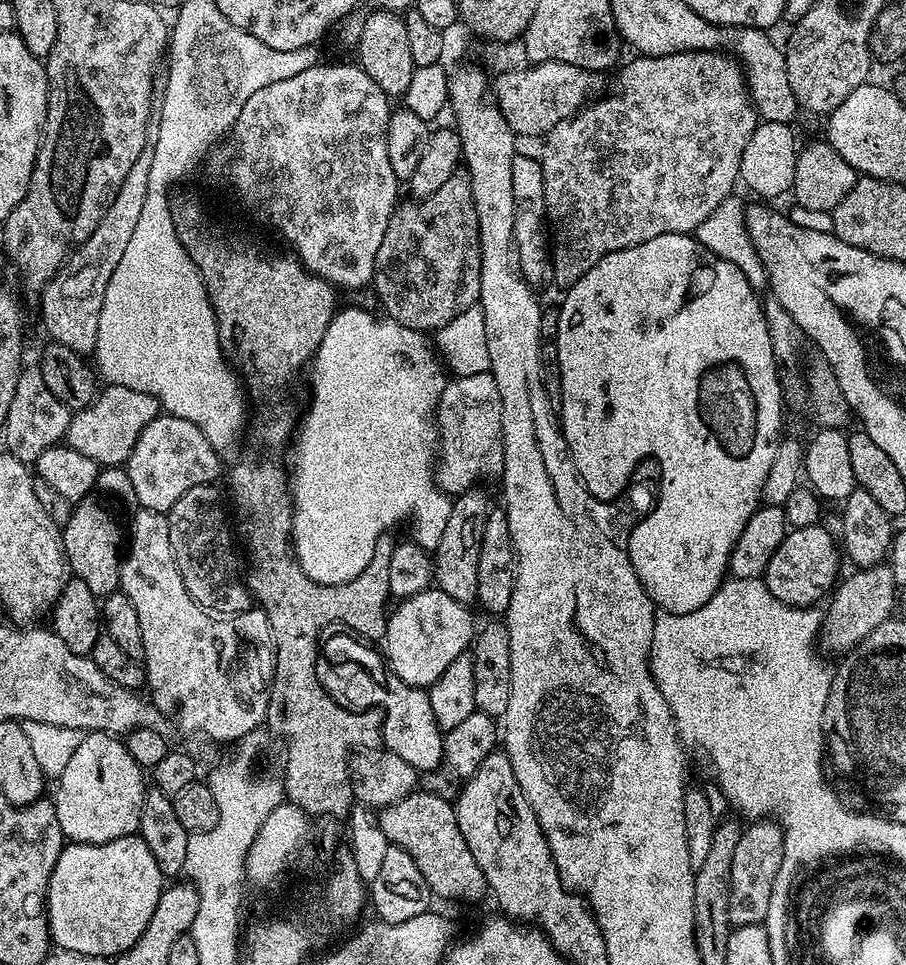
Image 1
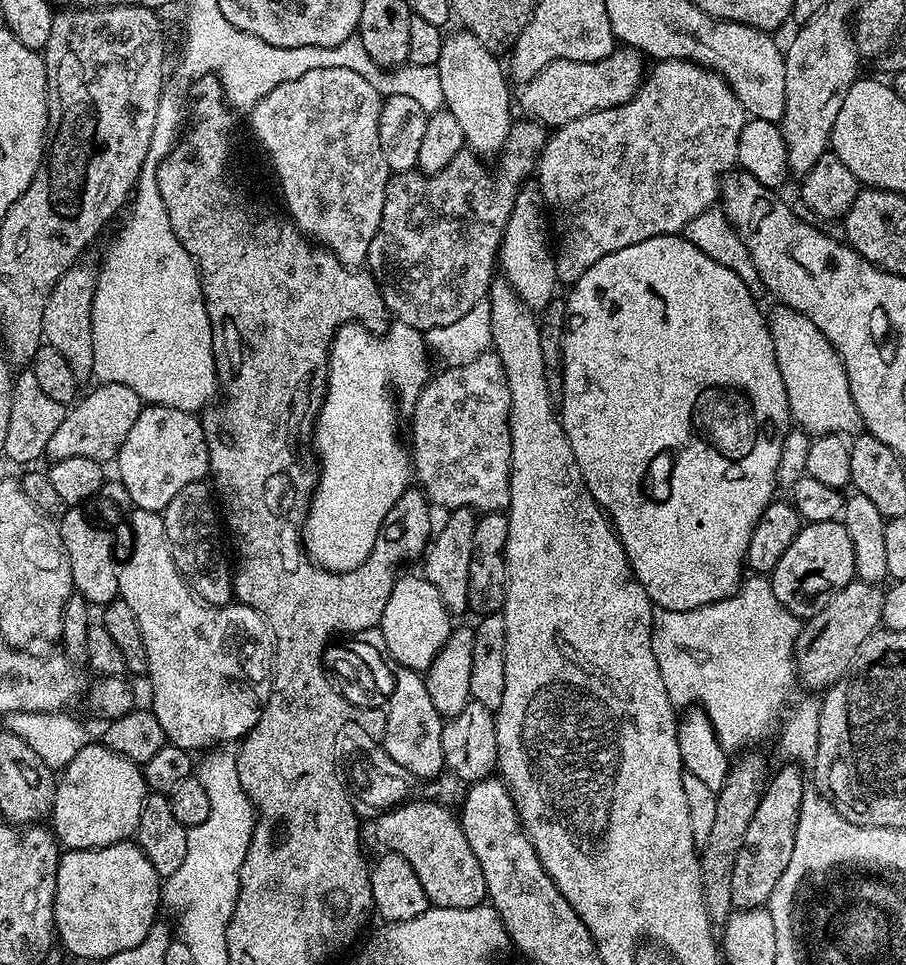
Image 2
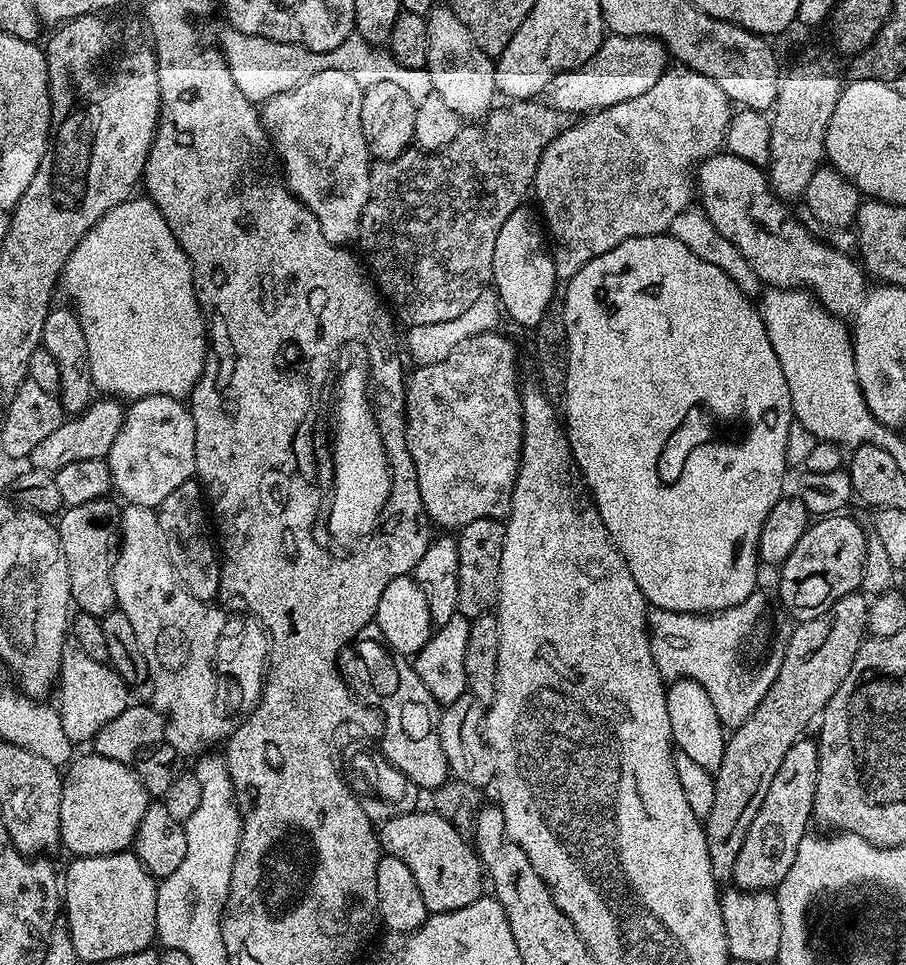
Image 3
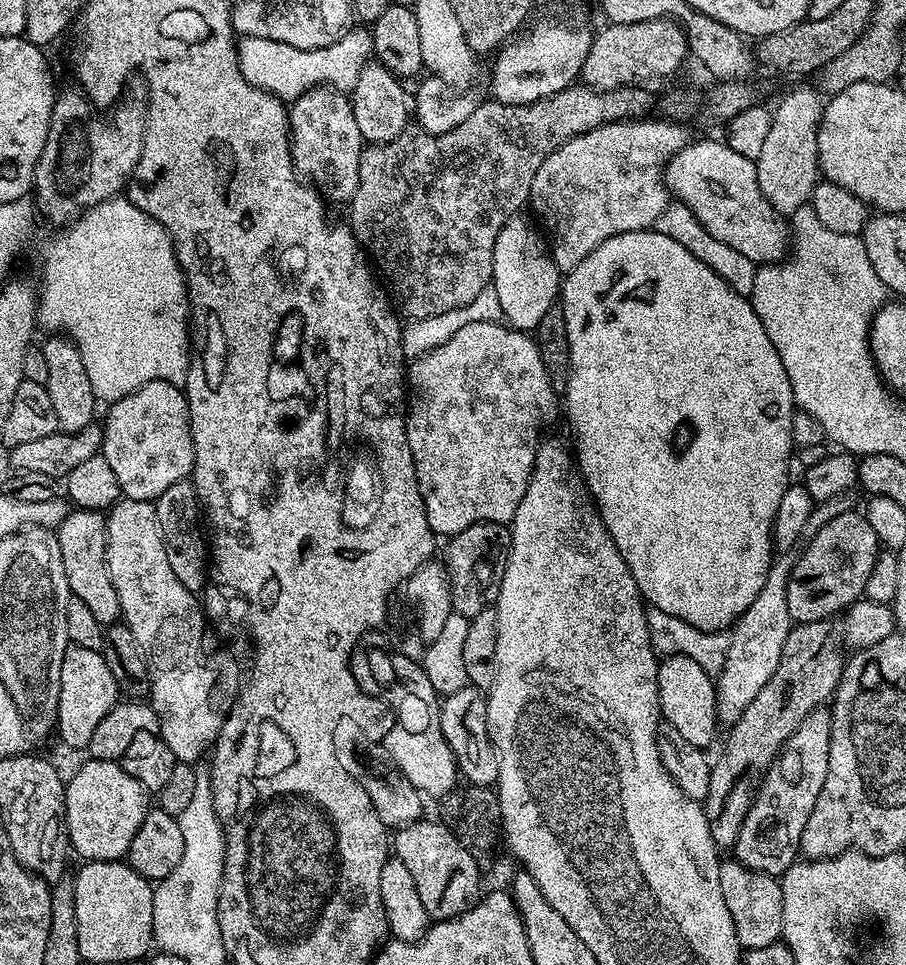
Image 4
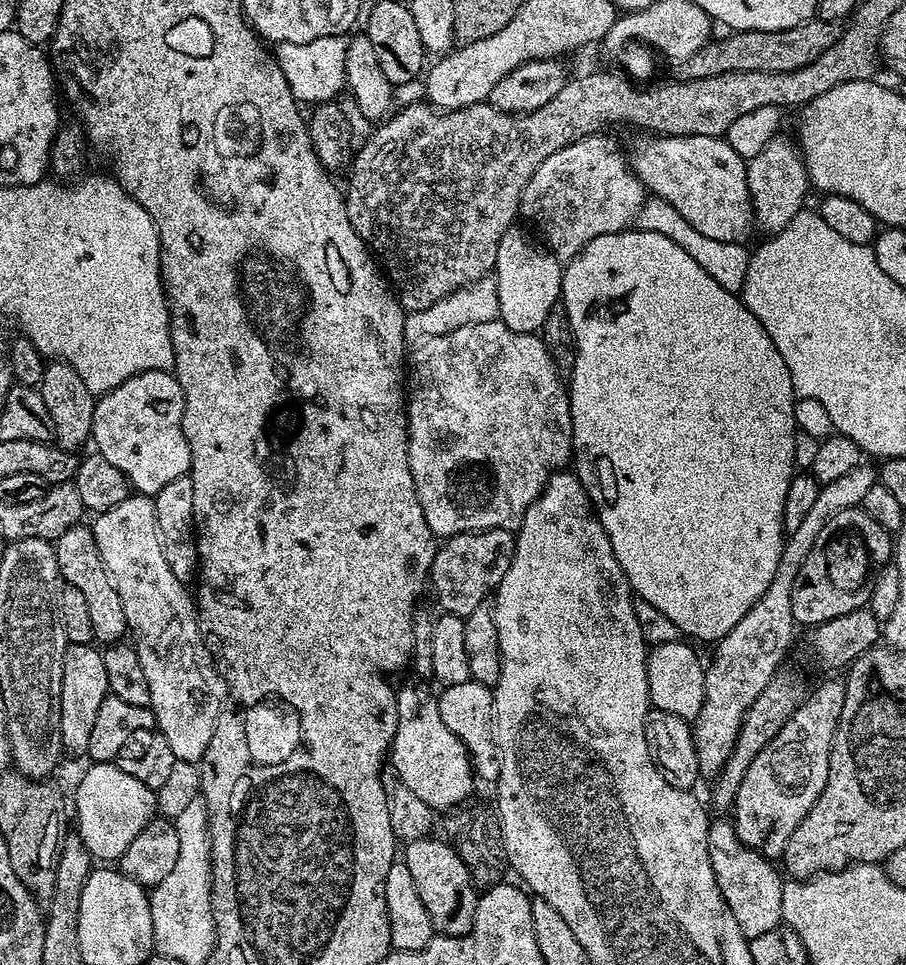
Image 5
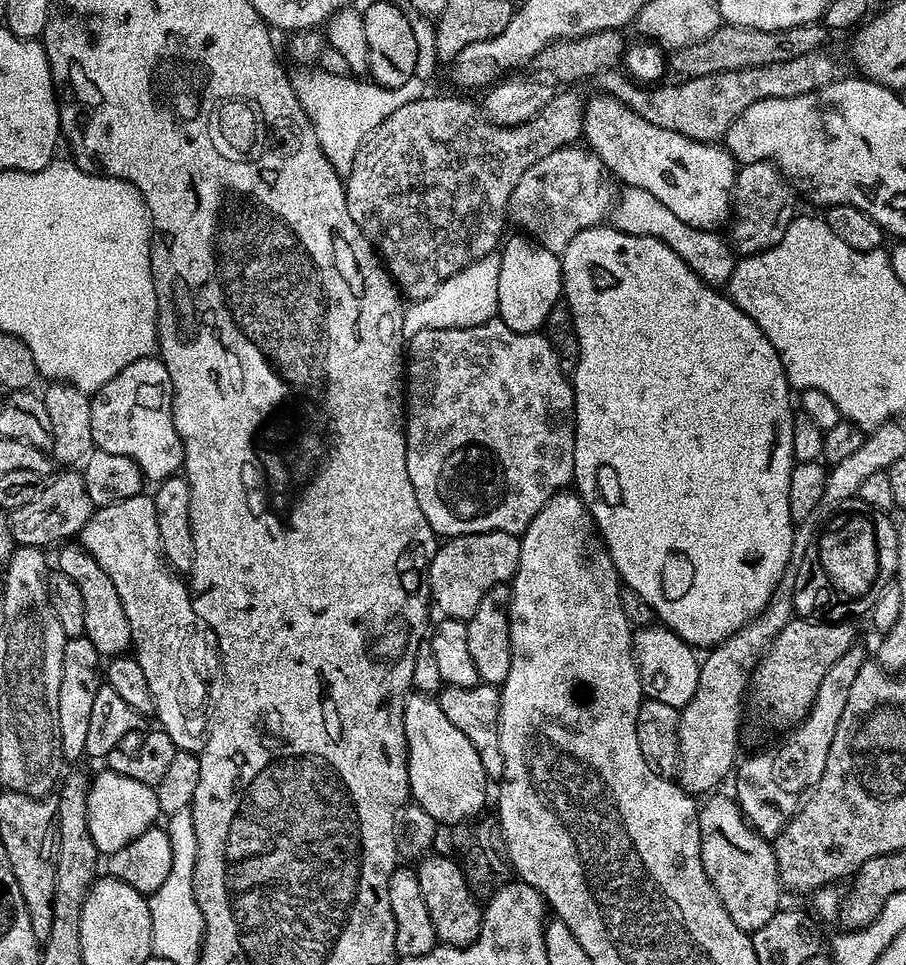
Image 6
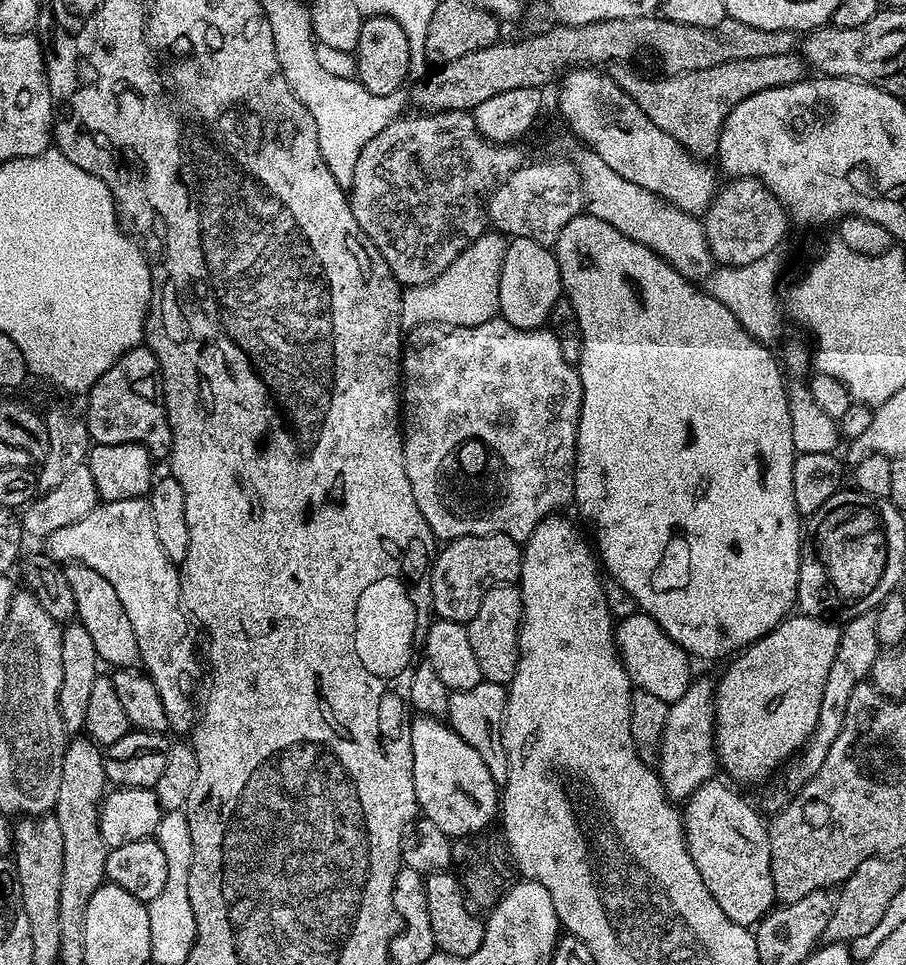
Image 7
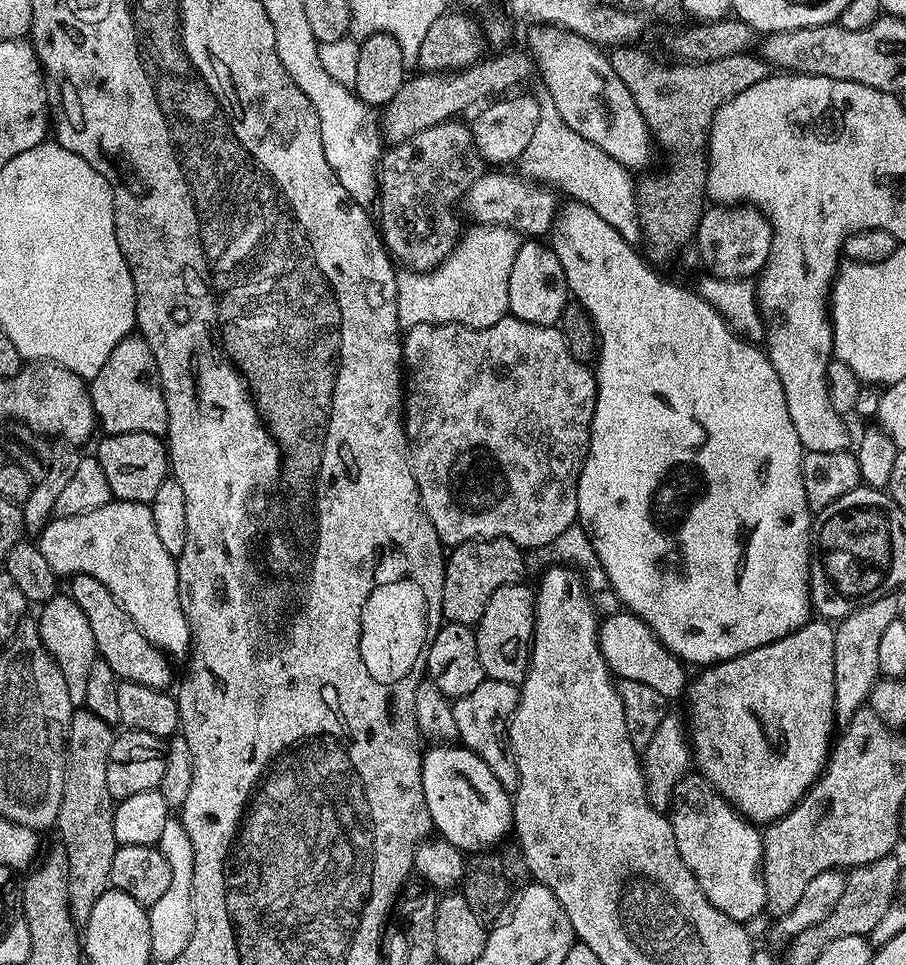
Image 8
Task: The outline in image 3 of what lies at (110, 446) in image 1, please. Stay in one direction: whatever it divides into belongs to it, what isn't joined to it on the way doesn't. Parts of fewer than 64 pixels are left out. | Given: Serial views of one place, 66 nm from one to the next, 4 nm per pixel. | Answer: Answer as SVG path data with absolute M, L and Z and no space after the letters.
M93 399L85 412L69 415L62 422L62 426L58 426L58 430L54 430L54 434L49 434L32 451L30 457L31 467L54 474L58 470L62 470L62 466L70 466L70 462L86 462L89 458L95 460L105 459L110 446L114 446L114 438L118 436L118 430L122 430L125 411L125 405L119 399Z

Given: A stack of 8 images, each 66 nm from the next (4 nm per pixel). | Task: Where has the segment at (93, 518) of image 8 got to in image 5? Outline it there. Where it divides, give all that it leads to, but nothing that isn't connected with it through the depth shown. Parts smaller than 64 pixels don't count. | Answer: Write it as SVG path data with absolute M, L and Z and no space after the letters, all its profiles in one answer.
M129 494L122 502L118 502L118 506L110 506L110 510L99 513L93 520L96 521L91 521L90 527L94 542L98 542L98 554L106 566L112 585L118 590L118 598L122 598L122 610L126 614L130 640L138 654L138 662L142 662L146 682L150 682L150 709L156 719L155 727L166 738L170 750L174 750L178 760L199 765L206 754L206 746L210 746L210 738L214 738L222 696L221 693L220 696L216 693L207 666L200 664L202 624L198 619L197 601L193 593L191 596L189 589L178 582L178 578L174 578L174 573L170 571L170 565L162 554L156 521L156 501L151 496Z

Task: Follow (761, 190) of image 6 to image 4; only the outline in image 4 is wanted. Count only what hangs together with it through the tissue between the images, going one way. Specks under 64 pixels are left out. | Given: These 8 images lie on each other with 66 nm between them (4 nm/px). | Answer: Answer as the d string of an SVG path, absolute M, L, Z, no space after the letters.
M815 87L812 88L796 88L786 93L777 102L776 109L771 109L768 133L766 138L762 138L762 154L754 157L762 194L770 206L785 218L791 218L811 201L812 191L821 175L818 130L825 101L821 93Z

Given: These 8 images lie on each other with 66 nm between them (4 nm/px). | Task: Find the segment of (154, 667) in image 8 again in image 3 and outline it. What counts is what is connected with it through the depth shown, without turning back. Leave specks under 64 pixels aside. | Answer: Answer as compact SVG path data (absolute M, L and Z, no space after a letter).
M105 498L94 502L82 502L82 506L65 507L58 516L62 554L66 554L66 566L70 574L72 603L79 611L91 616L101 617L116 608L112 581L113 557L110 553L114 548L113 541L118 536L122 508L115 499L113 500Z

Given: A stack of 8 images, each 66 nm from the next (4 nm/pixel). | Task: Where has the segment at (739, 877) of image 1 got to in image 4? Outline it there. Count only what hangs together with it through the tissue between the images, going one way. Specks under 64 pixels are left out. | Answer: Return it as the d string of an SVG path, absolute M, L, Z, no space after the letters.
M827 707L815 708L790 734L790 738L780 747L776 759L768 765L764 779L756 789L750 810L742 822L742 830L736 839L734 859L755 872L765 872L768 876L781 877L790 865L797 863L798 849L802 830L806 830L806 821L814 810L814 802L818 802L818 794L822 794L822 782L826 782L828 762L830 760L830 730L832 729L832 713Z

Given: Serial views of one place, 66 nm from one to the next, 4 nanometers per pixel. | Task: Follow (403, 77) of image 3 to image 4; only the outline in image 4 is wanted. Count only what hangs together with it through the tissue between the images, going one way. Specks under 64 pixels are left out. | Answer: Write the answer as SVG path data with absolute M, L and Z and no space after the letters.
M353 26L338 42L314 50L298 50L298 46L286 46L286 42L245 36L239 41L238 55L242 74L255 88L263 88L281 100L291 102L312 88L321 86L351 90L360 76L360 71L373 59L374 53L371 31L367 27Z

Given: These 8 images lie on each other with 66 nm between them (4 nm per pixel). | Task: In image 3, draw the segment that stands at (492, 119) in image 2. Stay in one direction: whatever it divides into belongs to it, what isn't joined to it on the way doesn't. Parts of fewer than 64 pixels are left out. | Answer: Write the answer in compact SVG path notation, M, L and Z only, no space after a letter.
M450 6L433 7L428 13L428 63L426 65L432 79L432 91L450 110L462 118L483 118L492 111L497 99L496 66L493 57L480 49L478 42L470 38L470 30L462 26L458 14Z

